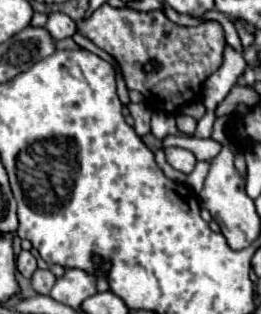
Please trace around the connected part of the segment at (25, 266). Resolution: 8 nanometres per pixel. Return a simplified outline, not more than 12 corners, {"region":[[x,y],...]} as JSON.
{"region":[[29,251],[17,257],[17,269],[23,277],[31,277],[37,269]]}

